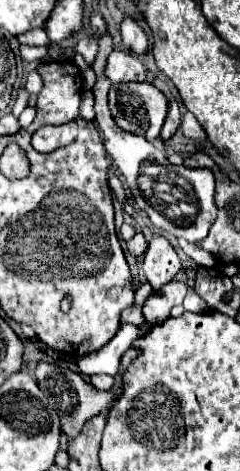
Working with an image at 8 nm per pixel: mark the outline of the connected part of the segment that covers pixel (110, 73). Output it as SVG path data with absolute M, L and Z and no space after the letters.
M114 50L108 56L106 76L114 84L118 84L118 82L132 82L132 80L142 82L142 80L146 80L146 68L142 66L142 62L134 54Z

